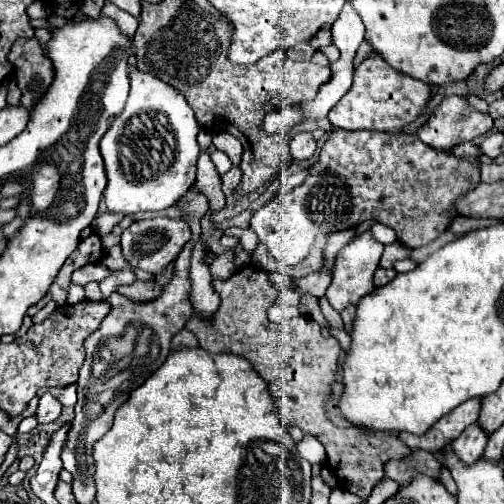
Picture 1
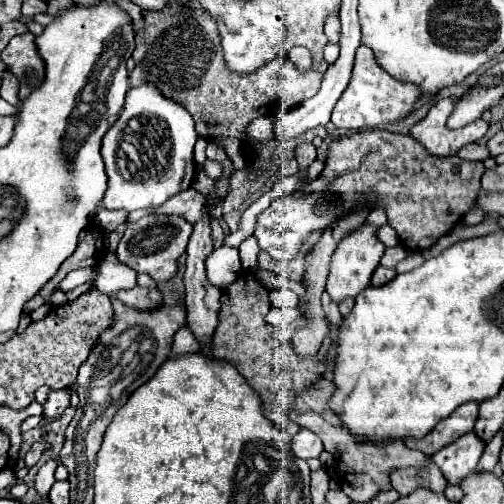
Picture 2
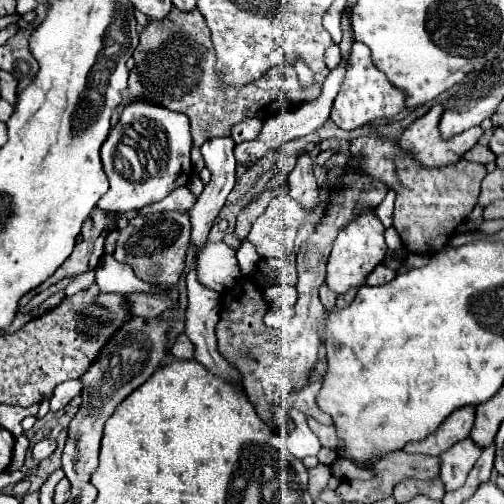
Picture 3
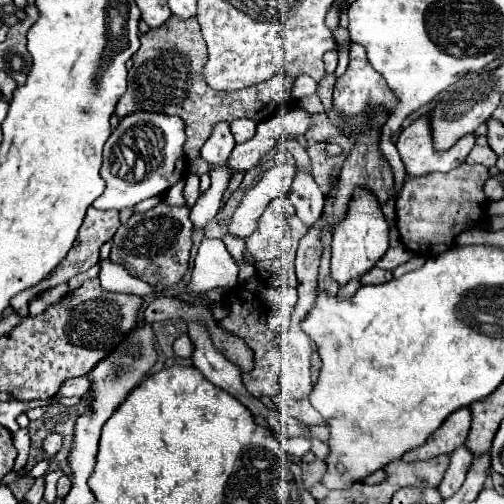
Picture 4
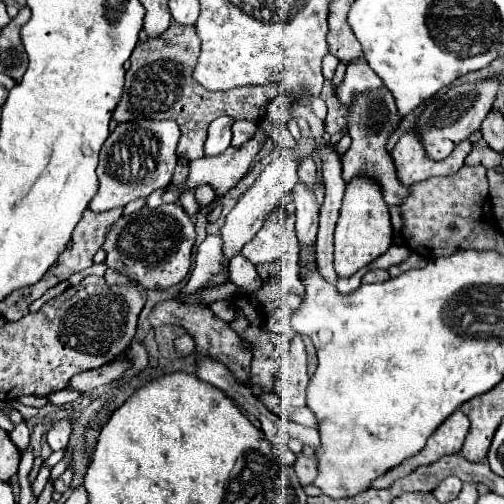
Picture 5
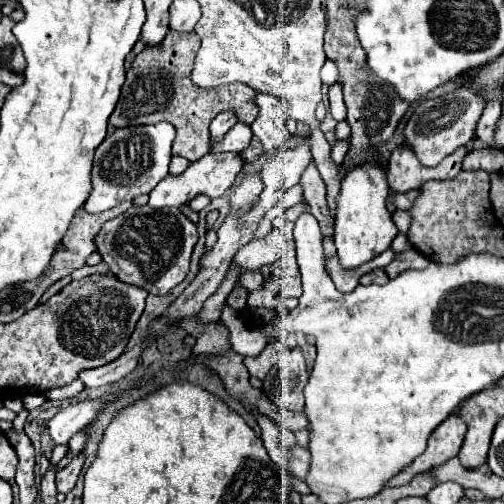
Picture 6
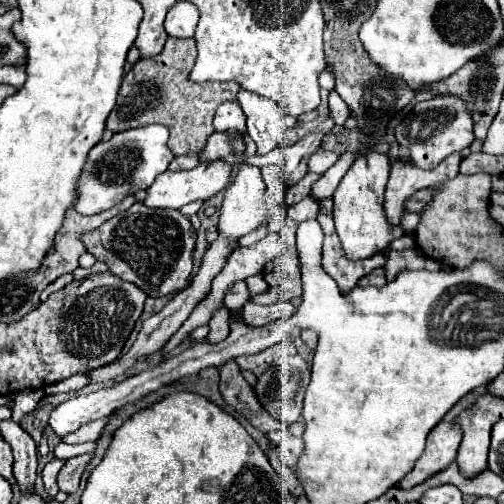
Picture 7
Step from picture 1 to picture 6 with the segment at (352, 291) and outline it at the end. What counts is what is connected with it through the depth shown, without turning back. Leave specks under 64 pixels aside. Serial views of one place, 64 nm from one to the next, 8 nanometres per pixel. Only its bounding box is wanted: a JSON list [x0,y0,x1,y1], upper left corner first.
[334,160,398,268]

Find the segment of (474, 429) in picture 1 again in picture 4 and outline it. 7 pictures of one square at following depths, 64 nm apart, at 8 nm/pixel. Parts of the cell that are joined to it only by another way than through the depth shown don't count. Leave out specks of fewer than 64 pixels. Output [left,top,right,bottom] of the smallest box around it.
[438,446,474,500]

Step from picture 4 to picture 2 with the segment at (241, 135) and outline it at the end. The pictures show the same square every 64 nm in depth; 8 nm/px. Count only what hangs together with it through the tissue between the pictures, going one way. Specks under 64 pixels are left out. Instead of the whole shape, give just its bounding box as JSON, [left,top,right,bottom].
[244,116,272,140]

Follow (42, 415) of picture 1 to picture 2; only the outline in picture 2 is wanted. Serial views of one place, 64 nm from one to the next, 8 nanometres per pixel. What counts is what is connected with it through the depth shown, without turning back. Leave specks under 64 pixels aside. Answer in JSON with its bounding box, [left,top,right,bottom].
[44,386,74,418]

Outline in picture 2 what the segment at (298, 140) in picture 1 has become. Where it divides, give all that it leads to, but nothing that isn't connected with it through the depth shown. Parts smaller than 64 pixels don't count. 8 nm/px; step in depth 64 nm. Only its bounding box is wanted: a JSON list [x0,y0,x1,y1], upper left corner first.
[296,142,316,174]

